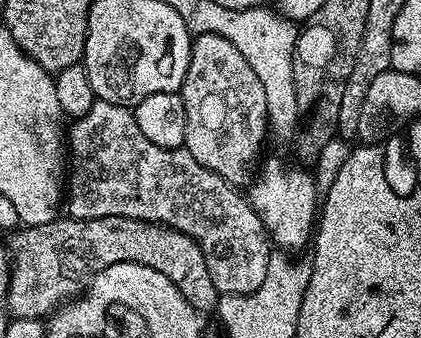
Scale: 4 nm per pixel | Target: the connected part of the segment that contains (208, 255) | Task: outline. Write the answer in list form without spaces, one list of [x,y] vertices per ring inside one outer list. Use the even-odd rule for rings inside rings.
[[[94,100],[90,110],[82,117],[76,118],[71,125],[73,126],[71,126],[70,129],[68,126],[67,129],[68,216],[76,217],[78,221],[99,219],[100,217],[126,217],[127,219],[150,221],[156,225],[166,225],[175,231],[181,231],[183,235],[195,239],[195,243],[199,243],[199,247],[203,251],[203,259],[207,259],[207,271],[211,274],[211,283],[215,283],[218,294],[230,293],[231,295],[245,295],[247,293],[254,293],[263,283],[263,279],[267,279],[267,267],[269,266],[271,256],[271,241],[266,234],[265,224],[259,219],[259,215],[255,212],[252,205],[249,204],[248,196],[241,194],[240,197],[240,195],[237,194],[240,192],[238,192],[234,186],[223,180],[215,171],[204,169],[199,163],[199,159],[195,159],[195,155],[188,153],[185,148],[164,149],[163,147],[155,147],[155,143],[151,143],[151,139],[147,139],[147,135],[143,135],[143,131],[139,131],[136,112],[128,105],[116,105],[110,101]]]

